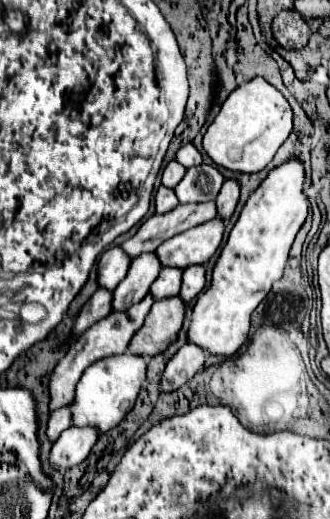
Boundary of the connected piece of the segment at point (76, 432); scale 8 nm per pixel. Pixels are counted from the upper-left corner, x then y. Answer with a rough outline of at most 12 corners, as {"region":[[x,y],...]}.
{"region":[[70,427],[52,445],[58,471],[82,463],[98,435]]}

